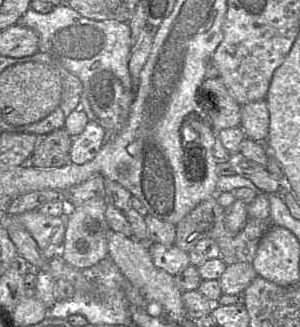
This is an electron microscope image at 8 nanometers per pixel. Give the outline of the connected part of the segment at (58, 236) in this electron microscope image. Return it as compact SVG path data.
M39 209L18 215L19 222L37 242L46 259L62 257L67 216L50 216Z

